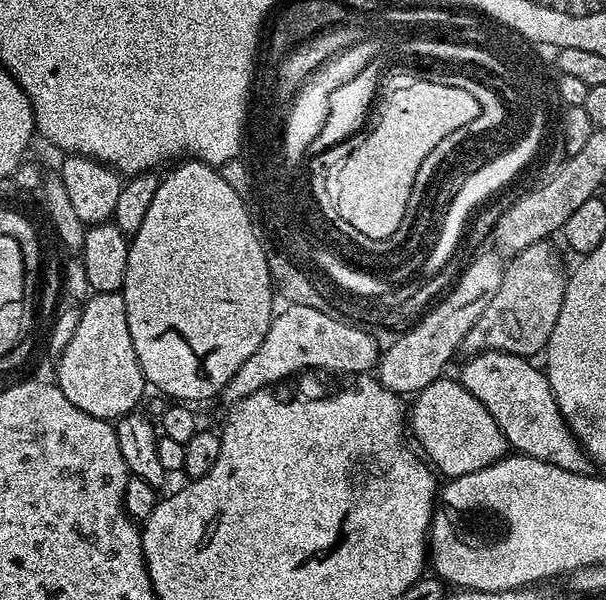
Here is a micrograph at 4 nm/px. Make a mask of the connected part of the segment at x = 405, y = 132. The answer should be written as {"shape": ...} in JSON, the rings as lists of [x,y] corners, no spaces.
{"shape":[[[394,75],[387,78],[379,86],[378,101],[384,104],[384,110],[372,130],[367,130],[368,138],[336,166],[338,175],[332,175],[332,197],[334,207],[338,207],[338,215],[352,221],[357,228],[373,236],[384,236],[395,229],[400,213],[403,212],[404,198],[407,197],[412,175],[424,154],[431,153],[442,139],[449,139],[455,133],[455,127],[468,122],[469,118],[482,115],[482,103],[475,92],[462,92],[458,84],[428,82],[414,75]]]}

